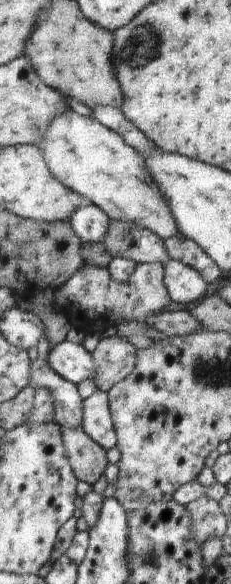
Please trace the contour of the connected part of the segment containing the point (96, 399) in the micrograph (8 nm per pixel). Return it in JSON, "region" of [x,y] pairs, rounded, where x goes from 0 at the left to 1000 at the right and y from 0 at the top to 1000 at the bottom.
{"region":[[[424,668],[368,685],[364,731],[455,769],[511,764],[515,747],[468,670]]]}

